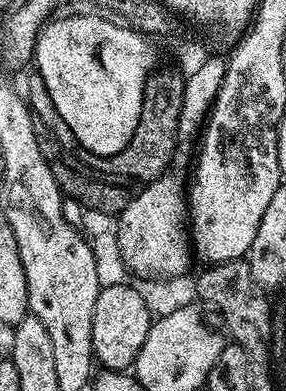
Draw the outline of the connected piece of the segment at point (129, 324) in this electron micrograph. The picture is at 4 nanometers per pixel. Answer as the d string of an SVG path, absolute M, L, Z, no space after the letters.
M129 282L102 287L95 298L95 310L91 318L93 355L102 369L124 373L132 369L134 361L149 333L151 323L150 301Z

